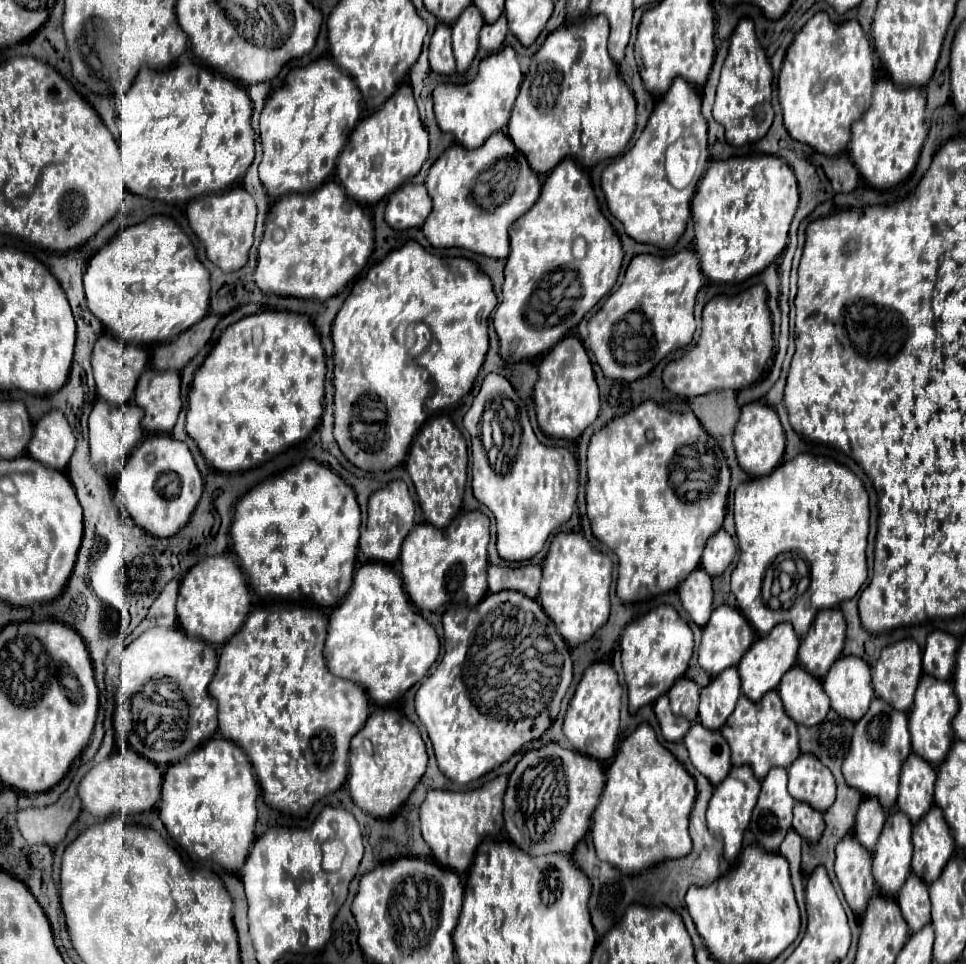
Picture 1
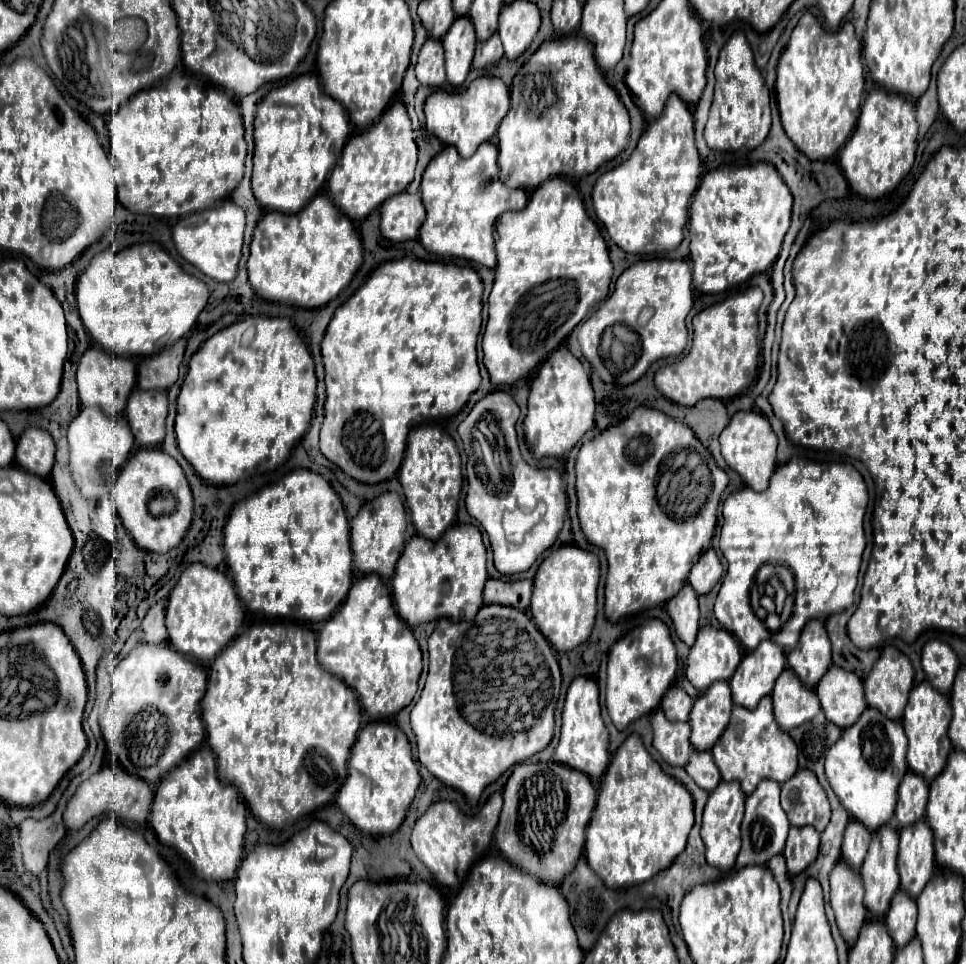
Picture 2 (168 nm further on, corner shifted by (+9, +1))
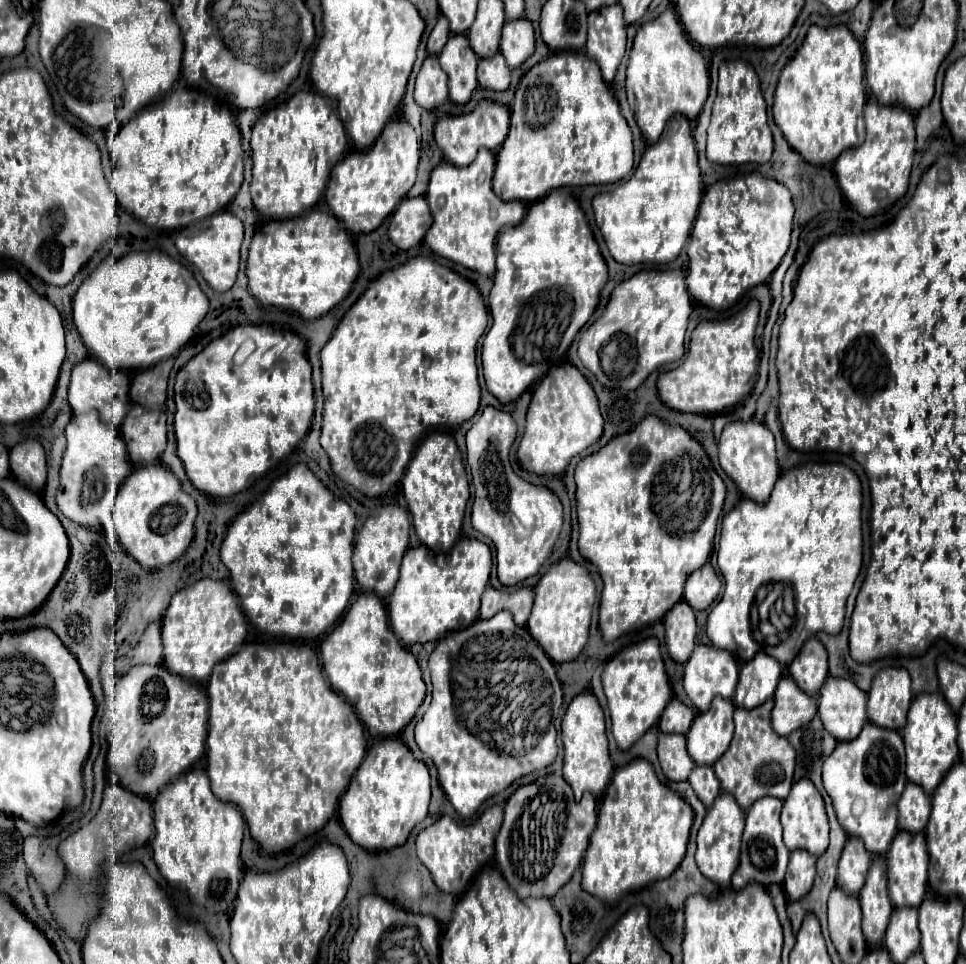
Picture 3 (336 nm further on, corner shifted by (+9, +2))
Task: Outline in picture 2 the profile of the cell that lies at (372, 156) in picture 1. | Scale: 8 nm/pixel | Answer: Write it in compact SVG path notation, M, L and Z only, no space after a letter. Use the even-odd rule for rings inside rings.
M393 101L379 121L353 135L337 159L331 177L329 193L333 203L349 213L351 219L365 219L373 209L381 205L393 193L401 193L413 181L413 171L417 165L417 145L411 129L411 119L401 101Z

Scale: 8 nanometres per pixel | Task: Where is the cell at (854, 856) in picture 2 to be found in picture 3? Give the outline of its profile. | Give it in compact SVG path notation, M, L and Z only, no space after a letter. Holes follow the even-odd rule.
M849 840L845 852L841 854L837 886L851 896L857 896L865 884L867 870L871 866L871 856L861 848L861 840Z

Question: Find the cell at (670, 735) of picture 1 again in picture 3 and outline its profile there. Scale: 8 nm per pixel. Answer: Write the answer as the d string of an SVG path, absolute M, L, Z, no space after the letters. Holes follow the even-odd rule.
M659 734L659 762L663 774L673 782L685 782L695 768L695 762L687 754L685 736L661 736Z

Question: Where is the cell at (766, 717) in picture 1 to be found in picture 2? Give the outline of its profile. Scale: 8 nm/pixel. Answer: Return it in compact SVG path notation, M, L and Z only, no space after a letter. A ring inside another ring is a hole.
M763 697L755 709L745 709L735 705L731 713L731 721L719 741L711 749L713 759L725 781L737 779L745 791L745 795L753 793L761 779L773 777L773 781L783 783L797 771L797 745L789 733L785 733L775 717L771 697Z

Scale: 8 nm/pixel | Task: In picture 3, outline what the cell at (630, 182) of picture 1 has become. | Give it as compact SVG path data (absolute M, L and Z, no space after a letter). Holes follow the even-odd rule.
M673 116L661 140L645 150L635 174L611 194L593 198L593 212L615 262L627 266L645 262L667 264L673 262L685 246L701 196L701 172L691 122L683 116Z

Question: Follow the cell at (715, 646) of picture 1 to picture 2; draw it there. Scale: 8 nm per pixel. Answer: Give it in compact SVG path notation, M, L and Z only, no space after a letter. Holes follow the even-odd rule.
M705 625L699 629L697 641L691 647L691 653L687 659L687 679L695 685L697 691L705 691L715 681L729 681L729 677L733 675L733 669L737 669L741 661L741 655L743 655L743 649L733 637L733 633L725 629L717 629L713 625Z

